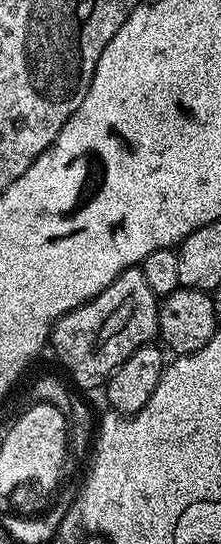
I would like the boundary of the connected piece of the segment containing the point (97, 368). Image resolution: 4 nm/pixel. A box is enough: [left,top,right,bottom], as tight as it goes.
[52,269,159,391]

